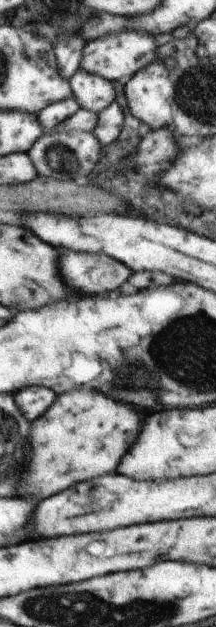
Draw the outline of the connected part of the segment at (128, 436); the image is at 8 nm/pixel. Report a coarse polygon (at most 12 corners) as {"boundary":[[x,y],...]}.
{"boundary":[[72,390],[32,422],[24,500],[114,472],[142,418]]}

